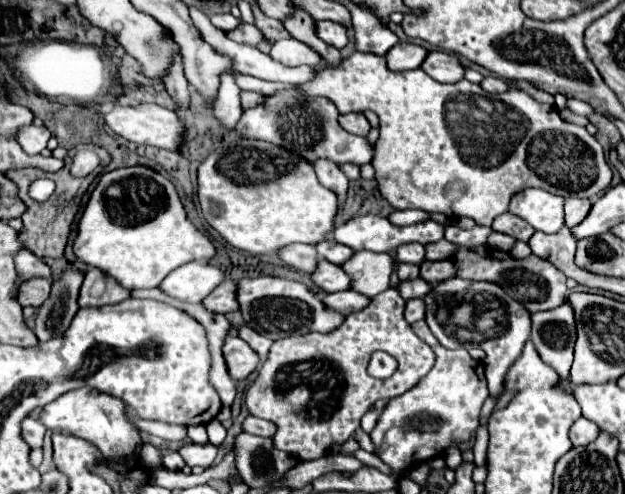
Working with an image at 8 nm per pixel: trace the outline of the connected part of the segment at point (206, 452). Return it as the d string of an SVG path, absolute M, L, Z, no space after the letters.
M206 442L206 444L184 444L180 450L178 450L184 458L184 462L188 466L202 466L202 468L208 468L212 466L214 458L216 458L216 446Z

